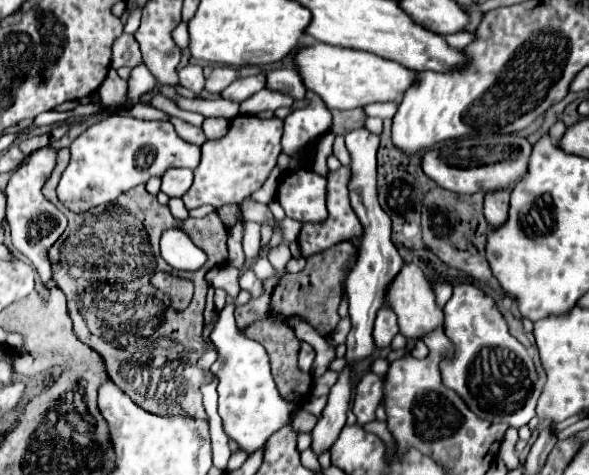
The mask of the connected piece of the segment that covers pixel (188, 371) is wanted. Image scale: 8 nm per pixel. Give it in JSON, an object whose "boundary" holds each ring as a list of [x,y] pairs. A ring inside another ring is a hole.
{"boundary":[[[61,149],[59,151],[57,167],[53,169],[51,179],[43,187],[43,195],[53,205],[57,205],[69,219],[69,225],[63,231],[63,235],[49,249],[49,261],[51,261],[51,269],[53,269],[53,281],[55,281],[57,287],[61,287],[61,291],[67,297],[69,317],[73,321],[75,335],[85,345],[89,345],[91,349],[95,349],[97,353],[101,353],[105,357],[111,381],[123,393],[133,397],[133,401],[137,405],[141,405],[143,409],[149,409],[151,413],[157,413],[157,415],[185,413],[189,417],[207,419],[207,413],[205,413],[203,403],[201,403],[201,393],[199,393],[199,383],[203,381],[203,377],[201,377],[201,373],[197,369],[197,359],[199,359],[199,351],[201,351],[201,329],[203,329],[205,291],[207,291],[205,273],[213,265],[219,265],[219,263],[227,261],[227,229],[225,229],[225,225],[219,221],[217,213],[211,213],[211,215],[203,218],[189,217],[184,221],[173,219],[169,207],[161,205],[157,201],[157,197],[151,195],[145,189],[145,185],[137,185],[137,187],[129,189],[127,193],[123,193],[117,201],[113,201],[109,205],[93,207],[87,213],[75,215],[71,211],[67,211],[65,207],[61,207],[56,194],[61,173],[67,167],[67,155],[69,155],[69,149]],[[165,227],[179,227],[188,235],[191,235],[193,243],[207,253],[207,263],[201,269],[197,269],[197,271],[173,271],[159,255],[159,237],[161,237]],[[157,265],[159,265],[161,271],[167,271],[167,273],[173,273],[177,277],[185,277],[185,279],[193,281],[193,287],[195,287],[193,301],[191,301],[191,305],[185,311],[181,311],[181,313],[173,311],[169,307],[169,299],[165,295],[157,295],[157,291],[151,289],[149,277],[151,277],[153,271],[157,271]],[[101,287],[109,287],[109,309],[111,309],[111,315],[85,315],[85,313],[81,313],[79,311],[79,301],[87,301],[87,305],[93,305],[91,307],[93,311],[99,305],[99,301],[103,301],[103,289]],[[119,303],[123,305],[121,313],[117,313],[117,305]],[[137,309],[141,311],[139,315],[135,315]]]}

